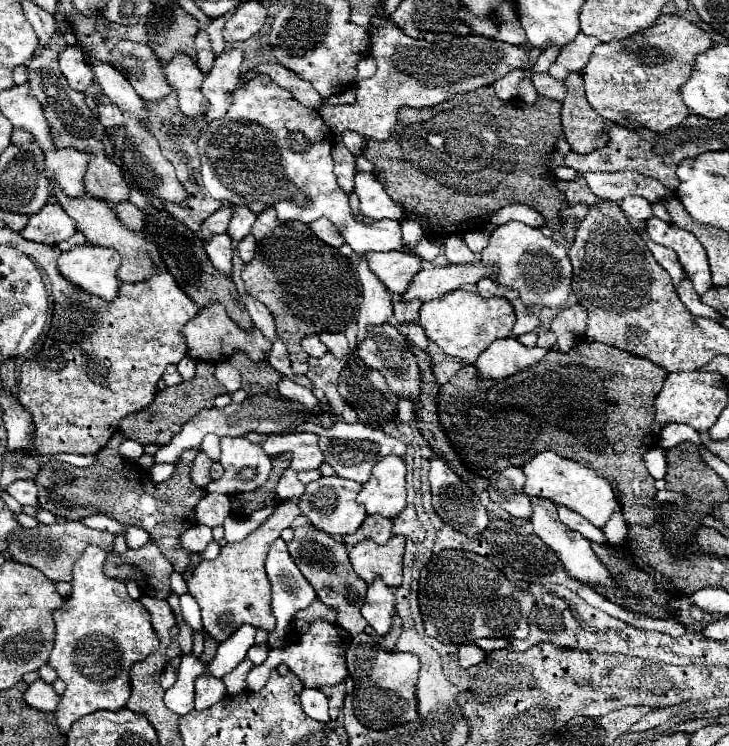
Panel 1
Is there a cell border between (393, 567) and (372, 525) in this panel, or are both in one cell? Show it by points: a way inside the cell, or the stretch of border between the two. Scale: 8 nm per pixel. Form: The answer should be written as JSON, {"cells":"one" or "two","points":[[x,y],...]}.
{"cells":"two","points":[[351,547],[368,539],[383,545],[389,541],[389,538],[392,538],[392,535]]}

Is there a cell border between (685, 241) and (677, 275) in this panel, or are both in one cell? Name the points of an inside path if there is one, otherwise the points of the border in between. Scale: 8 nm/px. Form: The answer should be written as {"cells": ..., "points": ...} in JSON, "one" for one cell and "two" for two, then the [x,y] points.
{"cells":"two","points":[[643,227],[653,242],[669,247],[677,253],[677,258],[685,271],[686,277]]}

